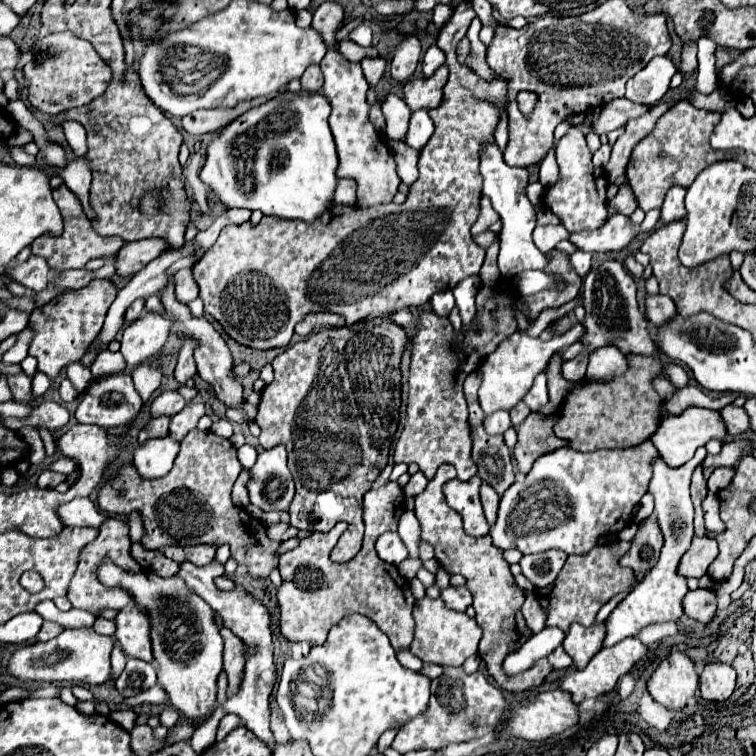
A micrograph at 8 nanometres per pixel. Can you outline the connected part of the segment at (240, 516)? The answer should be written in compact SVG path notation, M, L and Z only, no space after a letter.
M192 430L180 442L174 468L166 476L144 480L138 476L134 466L124 466L108 484L100 488L98 508L110 516L140 512L146 526L144 546L150 550L192 544L212 544L218 548L228 544L238 566L246 568L246 572L254 578L264 578L278 568L280 542L270 538L262 538L260 542L248 524L248 512L230 500L232 484L236 482L240 470L242 464L236 448L228 440L210 430Z

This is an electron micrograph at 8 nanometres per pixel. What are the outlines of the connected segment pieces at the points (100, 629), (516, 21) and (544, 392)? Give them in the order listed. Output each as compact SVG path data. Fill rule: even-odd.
M97 617L92 627L98 634L105 636L113 636L116 630L116 625L113 620L102 617Z
M493 8L493 12L492 12L494 18L501 23L501 25L510 27L510 28L515 28L515 29L520 29L522 27L524 27L527 23L527 19L522 17L522 16L518 16L516 18L512 18L512 19L505 19L502 18L502 16L500 16L499 12Z
M542 372L542 374L538 374L538 378L534 380L534 386L530 388L530 392L526 394L526 398L524 398L524 402L526 402L526 406L530 408L530 410L540 410L540 408L544 408L548 402L550 402L550 398L548 398L548 388L546 388L546 374Z

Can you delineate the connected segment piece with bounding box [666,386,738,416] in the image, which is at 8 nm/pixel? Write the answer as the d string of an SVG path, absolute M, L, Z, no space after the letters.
M688 386L688 388L676 390L676 394L666 402L666 406L668 406L668 414L676 416L676 414L680 414L682 410L686 410L688 406L702 406L702 408L720 410L720 408L724 408L726 404L730 404L730 402L737 397L738 394L731 393L713 399L710 396L706 396L698 386Z

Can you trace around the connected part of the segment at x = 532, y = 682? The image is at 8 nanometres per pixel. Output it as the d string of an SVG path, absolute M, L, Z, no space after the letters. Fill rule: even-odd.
M442 464L438 468L438 472L434 474L434 478L428 480L428 486L424 488L424 492L414 498L414 512L422 524L422 540L426 540L434 546L436 560L450 576L462 574L466 578L468 590L472 592L472 598L474 598L472 606L476 610L476 622L482 628L482 640L480 640L478 654L486 662L492 678L498 682L500 688L504 688L508 692L526 692L530 688L540 686L544 682L546 674L552 670L552 666L546 660L542 660L542 662L538 662L538 666L532 666L532 670L526 670L514 678L502 674L502 658L510 650L516 650L518 644L526 642L526 638L532 636L532 632L528 630L524 616L520 612L524 594L522 594L520 586L514 582L514 576L510 574L510 568L508 568L510 564L506 562L502 548L492 544L490 534L480 536L480 538L468 536L462 528L460 514L450 510L450 506L446 506L446 500L442 494L442 484L454 476L456 476L456 468L452 464Z

